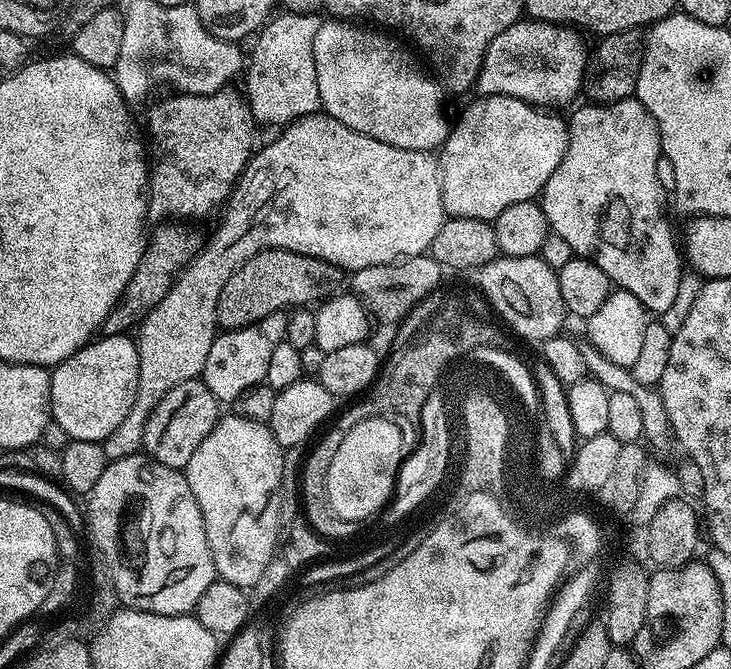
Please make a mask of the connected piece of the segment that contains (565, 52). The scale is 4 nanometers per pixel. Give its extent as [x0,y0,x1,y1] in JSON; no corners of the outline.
[476,18,590,110]

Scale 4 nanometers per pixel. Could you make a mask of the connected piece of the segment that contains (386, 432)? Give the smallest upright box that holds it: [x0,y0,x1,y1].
[328,416,406,522]

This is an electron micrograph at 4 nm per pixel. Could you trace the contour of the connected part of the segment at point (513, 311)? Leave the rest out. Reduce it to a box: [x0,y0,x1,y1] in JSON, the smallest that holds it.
[476,255,566,342]

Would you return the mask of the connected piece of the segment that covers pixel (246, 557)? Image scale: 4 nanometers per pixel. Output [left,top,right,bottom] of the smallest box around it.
[186,414,286,590]

